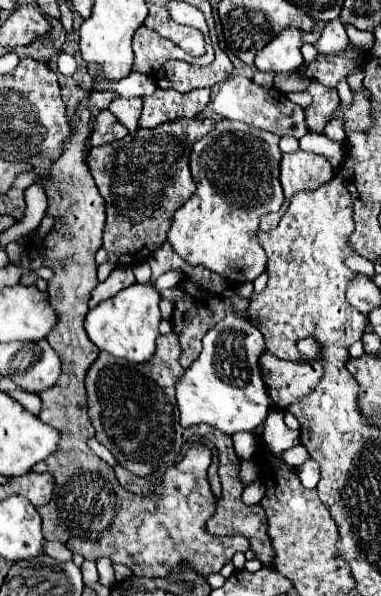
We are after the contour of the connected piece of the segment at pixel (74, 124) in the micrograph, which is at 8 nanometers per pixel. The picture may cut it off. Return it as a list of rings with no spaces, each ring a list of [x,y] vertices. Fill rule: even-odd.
[[[79,103],[71,121],[71,137],[67,137],[59,161],[51,165],[51,175],[41,177],[39,185],[47,193],[47,211],[45,215],[53,217],[53,221],[63,221],[61,225],[53,225],[51,231],[45,237],[39,237],[37,231],[31,231],[27,235],[27,245],[37,249],[43,257],[43,265],[53,271],[53,277],[47,281],[47,293],[51,297],[53,307],[59,313],[59,323],[57,327],[49,333],[47,341],[53,347],[53,351],[61,357],[61,379],[55,387],[41,391],[39,397],[43,401],[41,413],[37,415],[43,423],[55,427],[61,435],[61,441],[57,445],[57,451],[49,455],[45,461],[37,463],[31,471],[35,473],[51,473],[55,479],[53,485],[53,497],[45,507],[39,507],[39,515],[43,515],[43,535],[47,541],[59,541],[63,543],[71,553],[83,555],[83,559],[97,561],[99,557],[107,557],[113,563],[127,565],[133,575],[137,577],[165,577],[169,575],[175,567],[179,567],[183,561],[191,561],[195,571],[199,571],[203,577],[209,573],[219,573],[221,567],[231,561],[231,557],[237,551],[247,551],[249,541],[245,537],[215,537],[205,531],[205,521],[215,513],[215,497],[211,493],[210,484],[207,477],[207,469],[211,464],[211,451],[195,443],[183,457],[183,461],[167,467],[161,485],[151,497],[137,497],[123,489],[115,477],[115,471],[99,459],[87,445],[87,441],[95,435],[95,429],[89,421],[87,415],[87,395],[85,395],[85,373],[89,365],[97,359],[99,349],[89,341],[85,329],[83,329],[83,317],[89,311],[87,301],[91,297],[93,287],[99,283],[97,281],[97,263],[95,263],[95,253],[103,243],[103,225],[105,225],[105,201],[99,195],[95,181],[89,173],[89,167],[85,163],[85,153],[87,153],[87,141],[89,141],[89,119],[91,119],[91,109],[87,103]]]

